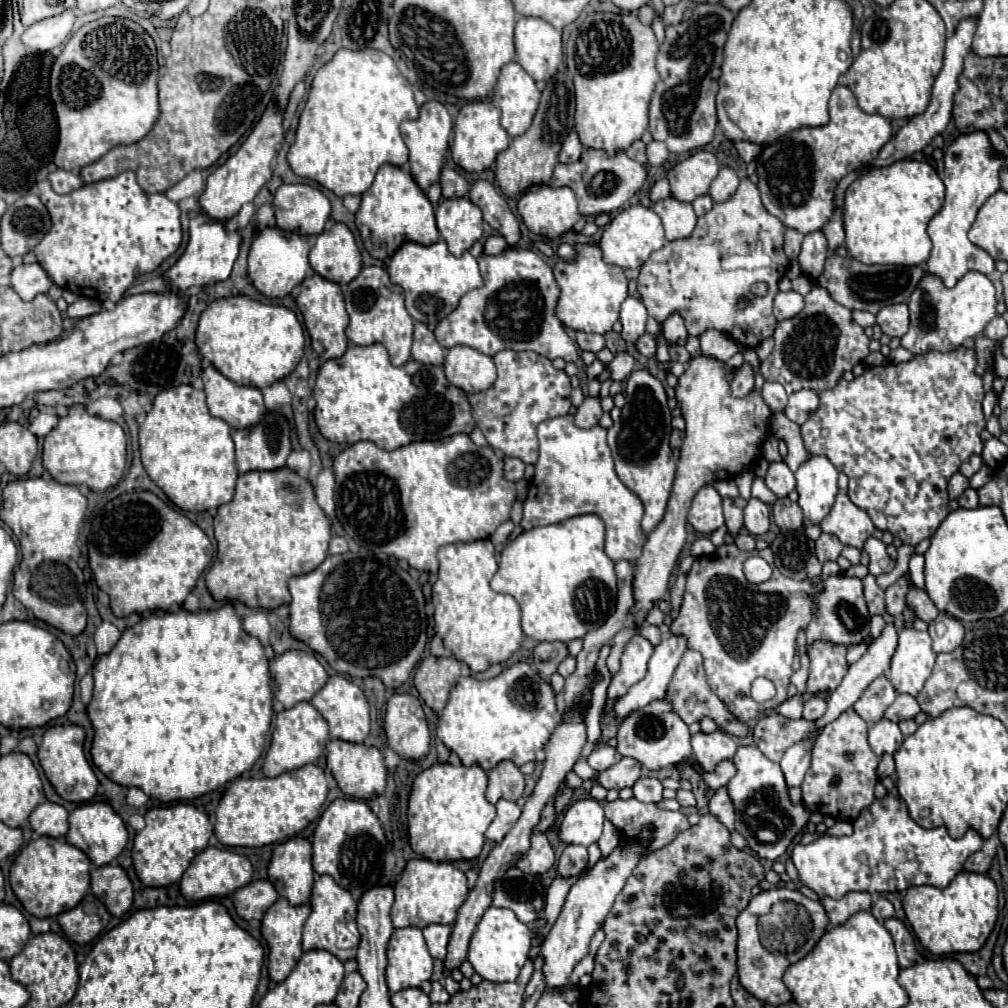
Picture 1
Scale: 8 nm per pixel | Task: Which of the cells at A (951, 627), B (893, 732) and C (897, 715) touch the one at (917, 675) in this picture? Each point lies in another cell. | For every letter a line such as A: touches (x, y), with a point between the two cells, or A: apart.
A: touches (931, 642)
B: apart
C: touches (907, 693)

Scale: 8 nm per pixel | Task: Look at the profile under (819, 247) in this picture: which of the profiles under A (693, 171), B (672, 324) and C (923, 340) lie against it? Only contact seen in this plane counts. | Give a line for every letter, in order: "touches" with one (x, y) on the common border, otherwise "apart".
A: apart
B: apart
C: apart

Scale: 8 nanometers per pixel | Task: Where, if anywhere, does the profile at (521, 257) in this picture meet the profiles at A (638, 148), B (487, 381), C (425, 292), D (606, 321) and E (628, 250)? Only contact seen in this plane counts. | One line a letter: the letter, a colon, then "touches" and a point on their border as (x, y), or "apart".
A: apart
B: touches (470, 347)
C: touches (465, 293)
D: touches (557, 301)
E: apart

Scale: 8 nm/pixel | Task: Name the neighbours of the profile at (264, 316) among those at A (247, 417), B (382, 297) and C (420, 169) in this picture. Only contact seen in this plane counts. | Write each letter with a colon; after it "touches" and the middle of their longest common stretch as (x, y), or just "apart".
A: touches (231, 379)
B: apart
C: apart

